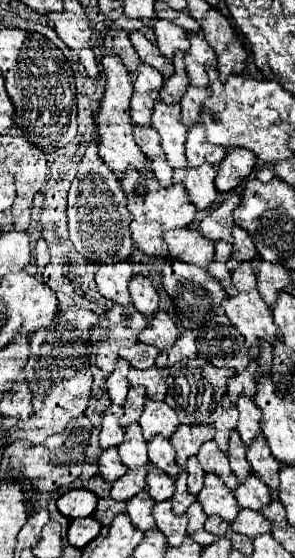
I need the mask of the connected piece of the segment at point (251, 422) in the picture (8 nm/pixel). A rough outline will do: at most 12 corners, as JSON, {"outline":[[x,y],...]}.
{"outline":[[240,397],[236,431],[248,447],[262,433],[262,413]]}

